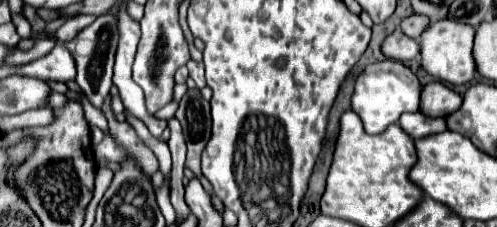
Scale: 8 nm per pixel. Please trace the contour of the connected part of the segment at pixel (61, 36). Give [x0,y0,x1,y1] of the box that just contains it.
[56,16,95,42]

